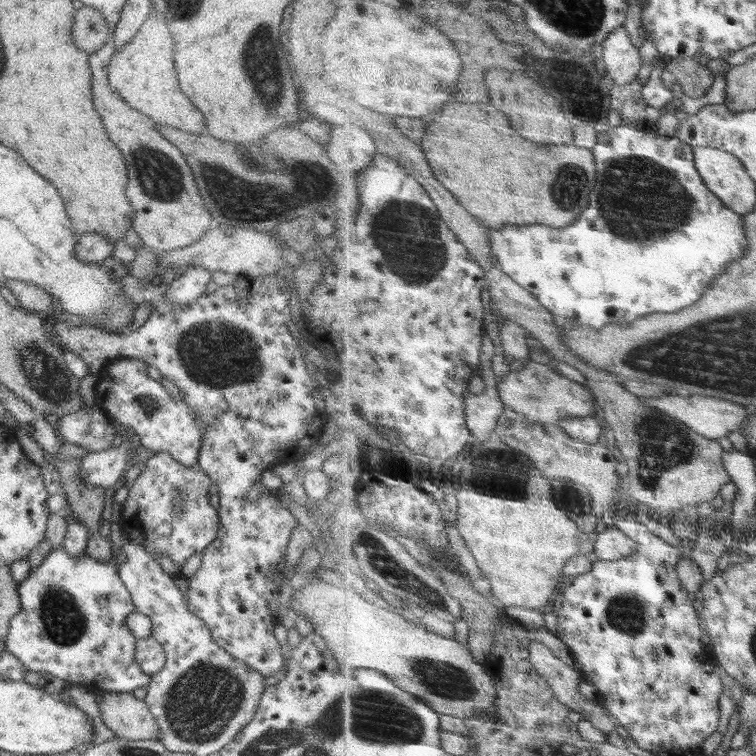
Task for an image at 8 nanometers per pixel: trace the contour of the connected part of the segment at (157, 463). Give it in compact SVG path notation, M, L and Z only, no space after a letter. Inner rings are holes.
M157 452L145 464L142 473L130 484L128 499L122 504L121 519L118 522L122 533L150 552L155 560L159 554L166 554L175 564L182 566L194 554L201 553L216 539L219 532L219 513L209 503L209 493L214 484L202 469L188 467L172 458L167 452Z

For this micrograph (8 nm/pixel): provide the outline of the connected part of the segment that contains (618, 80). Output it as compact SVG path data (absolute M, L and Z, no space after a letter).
M625 27L619 28L619 31L614 32L605 41L604 46L605 53L602 56L601 62L610 80L618 85L628 85L638 78L638 74L640 74L645 61L642 58L641 50L632 44L630 34L628 34L628 30Z

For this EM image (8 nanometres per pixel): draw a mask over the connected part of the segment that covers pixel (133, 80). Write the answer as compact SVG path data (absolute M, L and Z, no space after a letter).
M153 9L140 30L122 51L116 51L115 56L112 56L108 68L108 82L115 94L130 108L145 114L156 124L168 125L196 135L206 135L204 116L180 90L172 60L172 34L168 32L168 26L160 12Z

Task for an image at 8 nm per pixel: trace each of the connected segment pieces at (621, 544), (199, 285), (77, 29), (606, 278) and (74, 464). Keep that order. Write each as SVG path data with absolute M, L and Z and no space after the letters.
M608 528L599 534L595 553L601 560L621 560L633 556L641 550L641 545L619 528Z
M190 264L182 275L166 286L164 299L176 307L191 306L212 287L211 272Z
M84 5L75 12L73 42L80 51L92 55L101 50L113 36L110 27L100 10Z
M622 124L612 127L608 131L600 133L600 142L594 146L596 152L597 170L599 180L591 194L591 206L580 215L574 223L564 228L550 228L546 224L536 224L536 226L509 225L508 227L490 232L492 240L492 250L496 260L500 262L504 272L514 277L516 282L530 289L540 302L549 308L554 314L558 325L565 326L569 320L579 320L580 323L596 328L604 328L610 322L634 322L640 316L652 314L652 312L678 312L686 306L696 304L704 292L710 288L716 276L726 272L726 266L738 258L746 255L746 248L750 247L748 232L746 232L746 222L744 215L730 208L715 192L708 188L704 178L700 175L696 166L696 153L694 147L683 141L678 136L660 135L656 130L646 131L636 125Z
M72 458L70 462L54 462L61 478L61 491L68 499L71 516L83 525L92 535L98 534L104 510L104 488L86 486L80 478L80 459Z

